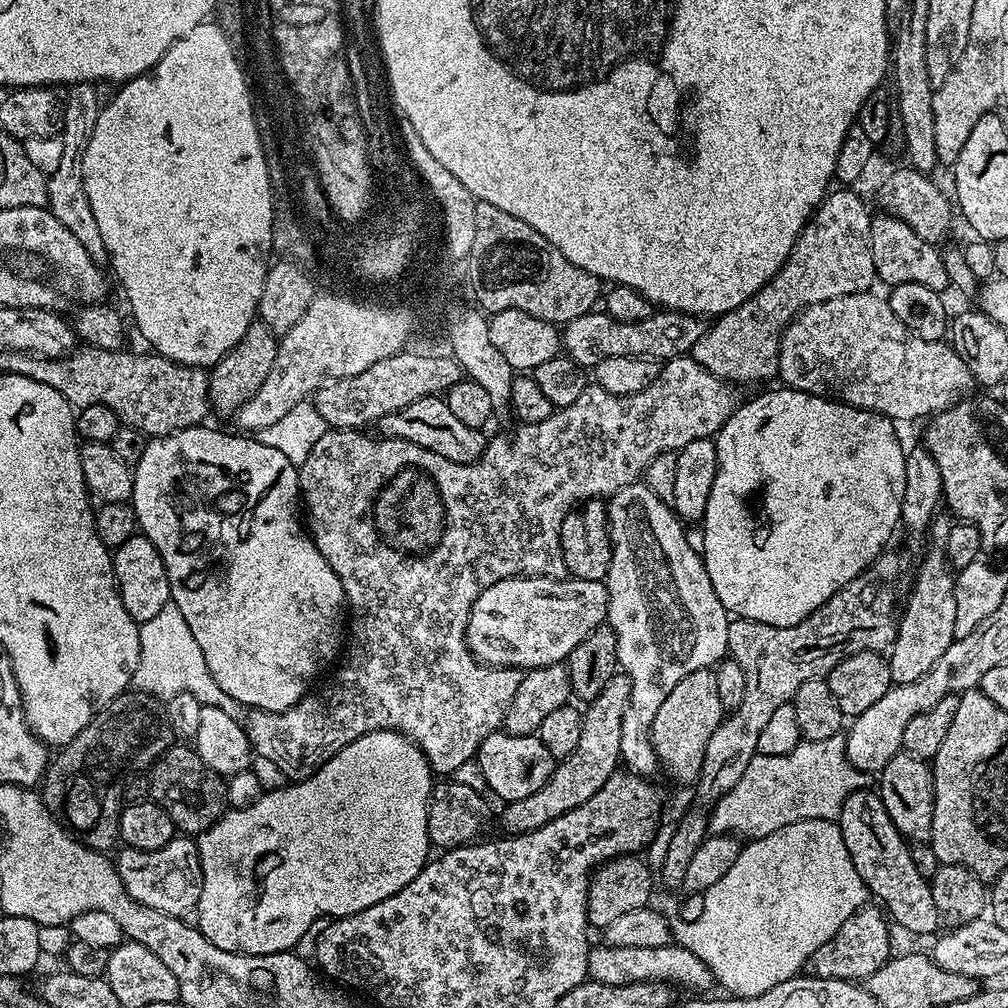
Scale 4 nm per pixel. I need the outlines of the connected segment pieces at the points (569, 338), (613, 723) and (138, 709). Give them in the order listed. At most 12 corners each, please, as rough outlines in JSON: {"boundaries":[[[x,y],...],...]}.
{"boundaries":[[[603,310],[562,328],[562,348],[591,366],[618,354],[687,356],[706,324],[660,310],[618,322]],[[631,684],[583,709],[582,738],[534,794],[503,805],[520,836],[582,806],[618,771]],[[125,690],[51,757],[42,799],[81,844],[120,835],[125,778],[173,747]]]}

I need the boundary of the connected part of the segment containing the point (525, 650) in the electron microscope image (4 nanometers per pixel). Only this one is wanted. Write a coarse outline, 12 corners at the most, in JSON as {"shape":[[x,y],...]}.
{"shape":[[518,576],[480,592],[488,666],[564,664],[607,621],[604,580]]}

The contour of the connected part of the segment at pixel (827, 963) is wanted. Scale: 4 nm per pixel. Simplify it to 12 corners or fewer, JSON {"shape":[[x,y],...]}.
{"shape":[[860,908],[812,955],[822,978],[864,982],[893,955],[889,917]]}

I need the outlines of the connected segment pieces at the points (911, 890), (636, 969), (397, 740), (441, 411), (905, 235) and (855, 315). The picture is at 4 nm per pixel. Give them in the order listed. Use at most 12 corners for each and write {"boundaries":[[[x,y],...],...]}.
{"boundaries":[[[859,788],[838,823],[854,870],[908,932],[942,917],[879,791]],[[682,945],[589,947],[588,975],[610,986],[657,980],[692,994],[712,971]],[[371,732],[199,833],[195,927],[291,952],[410,886],[434,773]],[[422,396],[378,421],[450,462],[475,464],[489,437],[447,399]],[[880,214],[870,250],[881,285],[949,287],[941,249]],[[871,291],[802,308],[779,379],[894,422],[974,381]]]}

